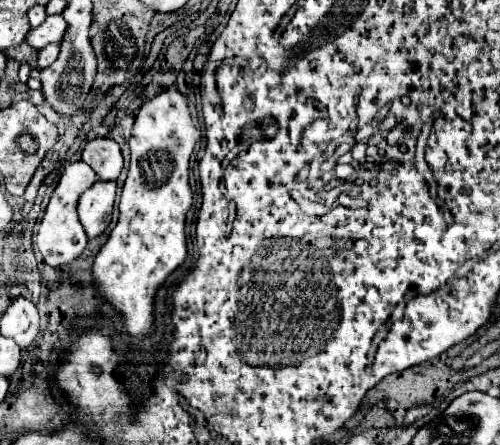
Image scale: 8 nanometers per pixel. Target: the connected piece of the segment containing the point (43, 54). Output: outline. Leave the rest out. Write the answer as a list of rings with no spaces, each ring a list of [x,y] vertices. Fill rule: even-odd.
[[[48,44],[48,46],[44,46],[44,48],[38,52],[38,66],[40,66],[40,68],[50,66],[52,62],[56,62],[58,54],[60,54],[60,44]]]

